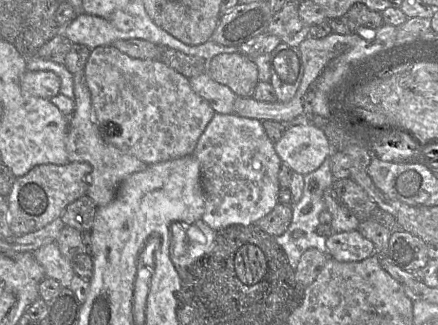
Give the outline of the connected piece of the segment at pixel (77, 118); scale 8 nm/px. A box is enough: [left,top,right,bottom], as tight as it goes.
[66,70,149,207]

